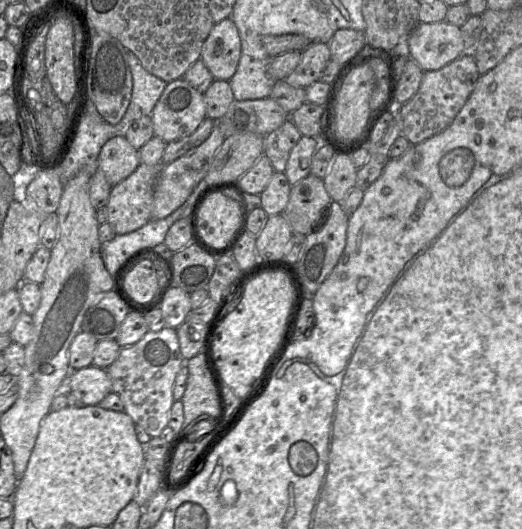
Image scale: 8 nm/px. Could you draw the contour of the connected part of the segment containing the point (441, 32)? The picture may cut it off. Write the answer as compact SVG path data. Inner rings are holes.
M447 21L417 23L408 36L409 57L423 71L439 70L464 54L460 27Z

